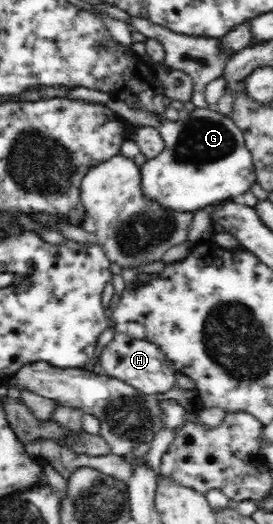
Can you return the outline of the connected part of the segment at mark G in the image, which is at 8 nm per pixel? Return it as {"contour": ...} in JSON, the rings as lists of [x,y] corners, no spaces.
{"contour":[[[109,99],[105,105],[135,126],[151,125],[159,129],[164,140],[162,151],[156,157],[147,159],[145,164],[140,166],[139,191],[143,202],[153,202],[162,207],[162,210],[170,211],[171,214],[173,212],[175,214],[194,212],[221,201],[240,201],[243,194],[249,192],[252,184],[257,182],[252,155],[246,145],[242,130],[229,116],[211,110],[211,108],[197,107],[191,112],[183,110],[178,121],[170,121],[156,118],[154,114],[144,112],[140,108],[132,108],[123,101]]]}

